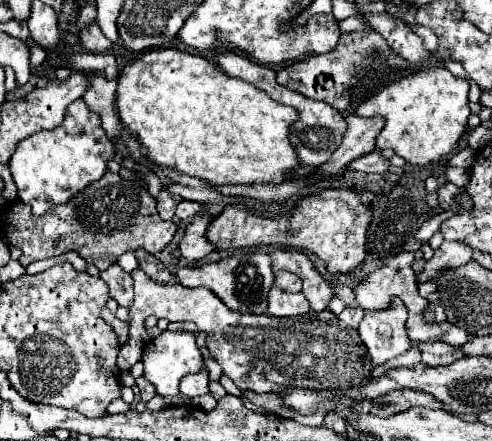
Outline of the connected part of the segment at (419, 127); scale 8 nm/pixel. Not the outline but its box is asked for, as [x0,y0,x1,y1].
[356,68,468,166]

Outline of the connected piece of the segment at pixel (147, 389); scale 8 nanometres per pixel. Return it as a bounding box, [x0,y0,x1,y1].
[136,376,156,402]

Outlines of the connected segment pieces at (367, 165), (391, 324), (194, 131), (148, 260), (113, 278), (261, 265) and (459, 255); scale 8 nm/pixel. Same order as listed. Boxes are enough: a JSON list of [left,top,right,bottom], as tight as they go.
[[348,150,390,174],[358,298,412,366],[118,48,300,184],[136,250,174,284],[100,264,132,308],[176,250,274,314],[416,242,474,284]]

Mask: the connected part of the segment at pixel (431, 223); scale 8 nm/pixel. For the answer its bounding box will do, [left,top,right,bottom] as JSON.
[414,210,456,242]

